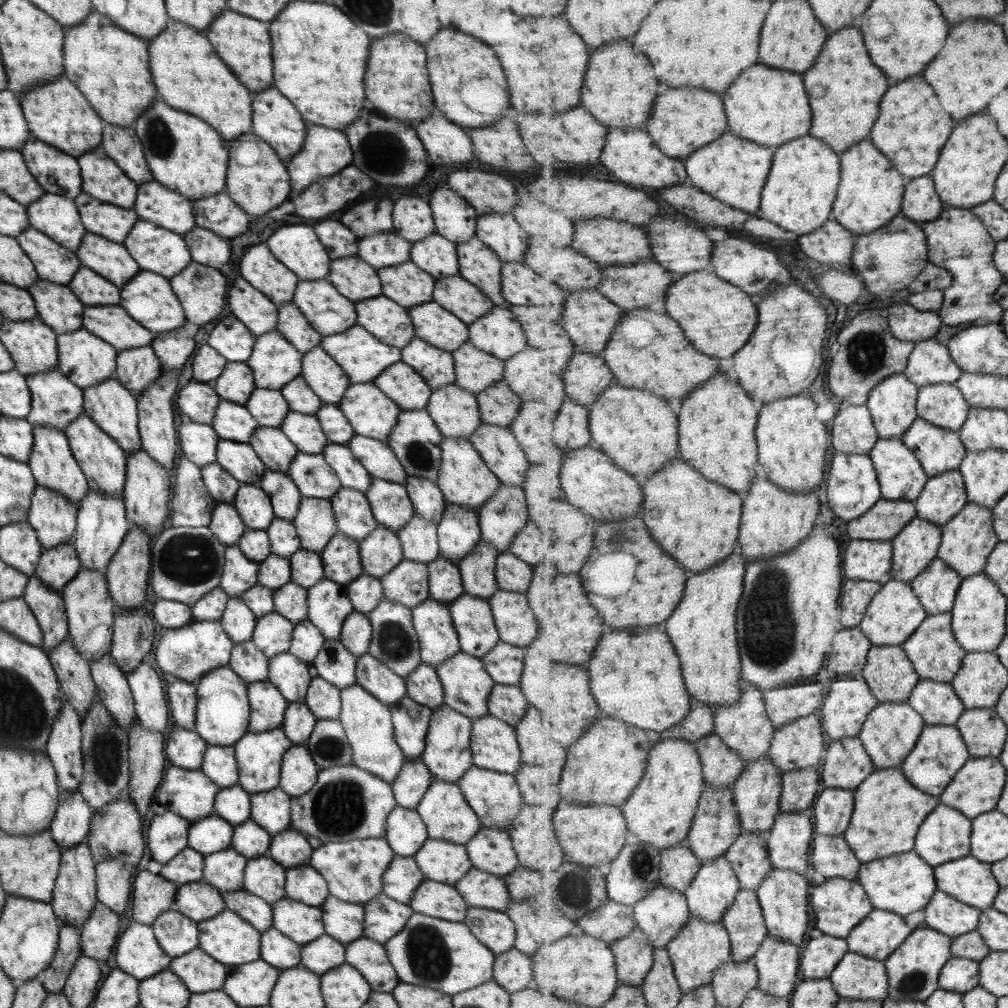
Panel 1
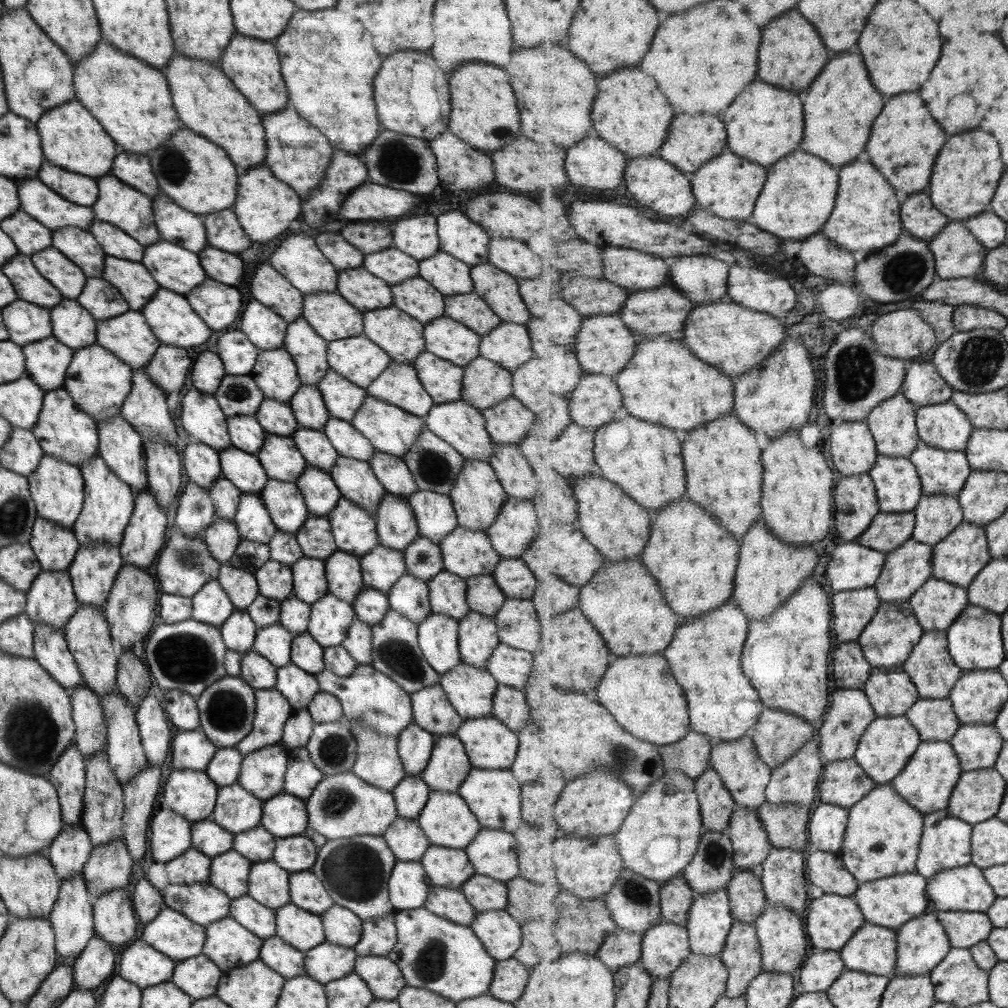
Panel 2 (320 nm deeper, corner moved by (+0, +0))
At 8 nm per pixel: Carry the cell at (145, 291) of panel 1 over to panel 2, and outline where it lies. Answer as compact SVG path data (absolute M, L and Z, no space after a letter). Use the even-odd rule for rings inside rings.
M159 287L157 293L151 297L145 307L141 307L139 312L143 314L151 333L157 338L158 342L161 342L161 345L177 346L183 349L201 346L201 344L207 342L207 338L211 334L211 330L191 310L189 304L187 304L187 299L171 290Z

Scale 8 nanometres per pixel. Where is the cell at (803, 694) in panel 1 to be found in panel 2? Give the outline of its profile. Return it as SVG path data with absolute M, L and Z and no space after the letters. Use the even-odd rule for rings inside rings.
M764 707L750 733L760 756L774 769L813 740L813 723L787 710Z

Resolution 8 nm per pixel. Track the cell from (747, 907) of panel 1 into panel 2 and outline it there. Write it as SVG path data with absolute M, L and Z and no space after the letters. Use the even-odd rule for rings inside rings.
M736 921L720 955L729 971L726 995L733 998L745 995L751 982L764 971L756 926Z

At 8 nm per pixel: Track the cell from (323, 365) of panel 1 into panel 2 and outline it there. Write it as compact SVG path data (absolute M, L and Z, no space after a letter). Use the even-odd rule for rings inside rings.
M330 369L316 387L321 394L329 418L338 418L345 422L350 422L367 395L365 389L355 386Z

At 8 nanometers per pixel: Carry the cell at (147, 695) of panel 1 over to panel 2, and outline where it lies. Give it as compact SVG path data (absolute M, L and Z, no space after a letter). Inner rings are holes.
M153 693L142 699L134 717L147 764L161 766L169 752L172 732L170 722Z

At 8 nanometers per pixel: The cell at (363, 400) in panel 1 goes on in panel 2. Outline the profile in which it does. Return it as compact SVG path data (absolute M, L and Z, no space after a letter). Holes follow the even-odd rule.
M369 395L363 399L349 423L371 444L375 451L400 458L413 447L413 443L417 441L425 425L420 417L407 414L404 410Z

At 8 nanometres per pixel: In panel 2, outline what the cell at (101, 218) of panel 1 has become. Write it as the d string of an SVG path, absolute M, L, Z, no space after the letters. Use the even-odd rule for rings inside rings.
M94 218L89 232L106 255L129 262L141 262L144 247L116 226Z

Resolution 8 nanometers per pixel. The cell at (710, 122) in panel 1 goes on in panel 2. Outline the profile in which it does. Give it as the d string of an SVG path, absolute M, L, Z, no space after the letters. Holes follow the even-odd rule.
M679 114L673 120L673 130L669 133L667 142L660 148L658 155L679 167L688 175L692 175L706 162L723 153L727 146L727 130L725 122L719 116L689 116Z

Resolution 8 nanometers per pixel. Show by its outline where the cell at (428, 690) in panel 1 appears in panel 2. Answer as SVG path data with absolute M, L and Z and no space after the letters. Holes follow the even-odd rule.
M439 684L410 694L410 701L412 722L435 737L453 735L462 723Z

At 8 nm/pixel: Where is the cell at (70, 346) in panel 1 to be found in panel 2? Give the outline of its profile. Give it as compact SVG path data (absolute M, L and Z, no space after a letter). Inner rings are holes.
M93 344L73 351L69 367L65 372L62 388L72 398L73 404L96 423L105 422L113 415L120 414L122 402L132 386L132 369L108 350Z

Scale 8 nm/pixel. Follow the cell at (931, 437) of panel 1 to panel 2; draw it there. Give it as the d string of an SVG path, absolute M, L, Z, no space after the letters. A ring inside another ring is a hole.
M920 442L910 459L917 467L925 495L959 496L973 467L966 451L943 450Z

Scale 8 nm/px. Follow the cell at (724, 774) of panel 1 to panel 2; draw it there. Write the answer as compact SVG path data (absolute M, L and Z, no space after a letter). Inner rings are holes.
M712 766L696 779L696 792L705 829L726 832L736 810L736 799L729 793L724 780Z

